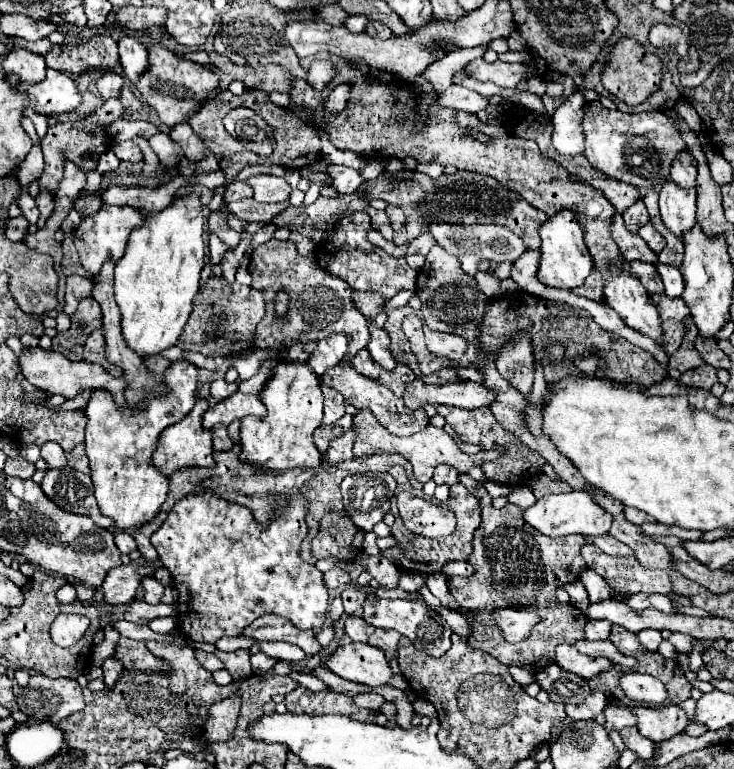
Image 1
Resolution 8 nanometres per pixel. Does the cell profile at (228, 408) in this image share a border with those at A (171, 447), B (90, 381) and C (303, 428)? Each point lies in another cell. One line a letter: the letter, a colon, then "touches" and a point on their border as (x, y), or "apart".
A: touches (201, 421)
B: apart
C: touches (257, 415)

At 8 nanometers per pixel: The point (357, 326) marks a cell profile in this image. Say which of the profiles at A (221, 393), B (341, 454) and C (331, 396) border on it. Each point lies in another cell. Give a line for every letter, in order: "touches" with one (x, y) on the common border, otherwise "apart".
A: apart
B: apart
C: apart

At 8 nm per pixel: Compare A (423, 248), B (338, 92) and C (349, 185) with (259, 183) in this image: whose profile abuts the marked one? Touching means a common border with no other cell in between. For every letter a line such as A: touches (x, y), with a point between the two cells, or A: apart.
A: apart
B: apart
C: apart

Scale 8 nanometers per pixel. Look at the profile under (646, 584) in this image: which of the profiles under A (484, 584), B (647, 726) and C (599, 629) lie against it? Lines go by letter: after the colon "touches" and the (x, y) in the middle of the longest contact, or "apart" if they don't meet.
A: touches (582, 556)
B: apart
C: apart

